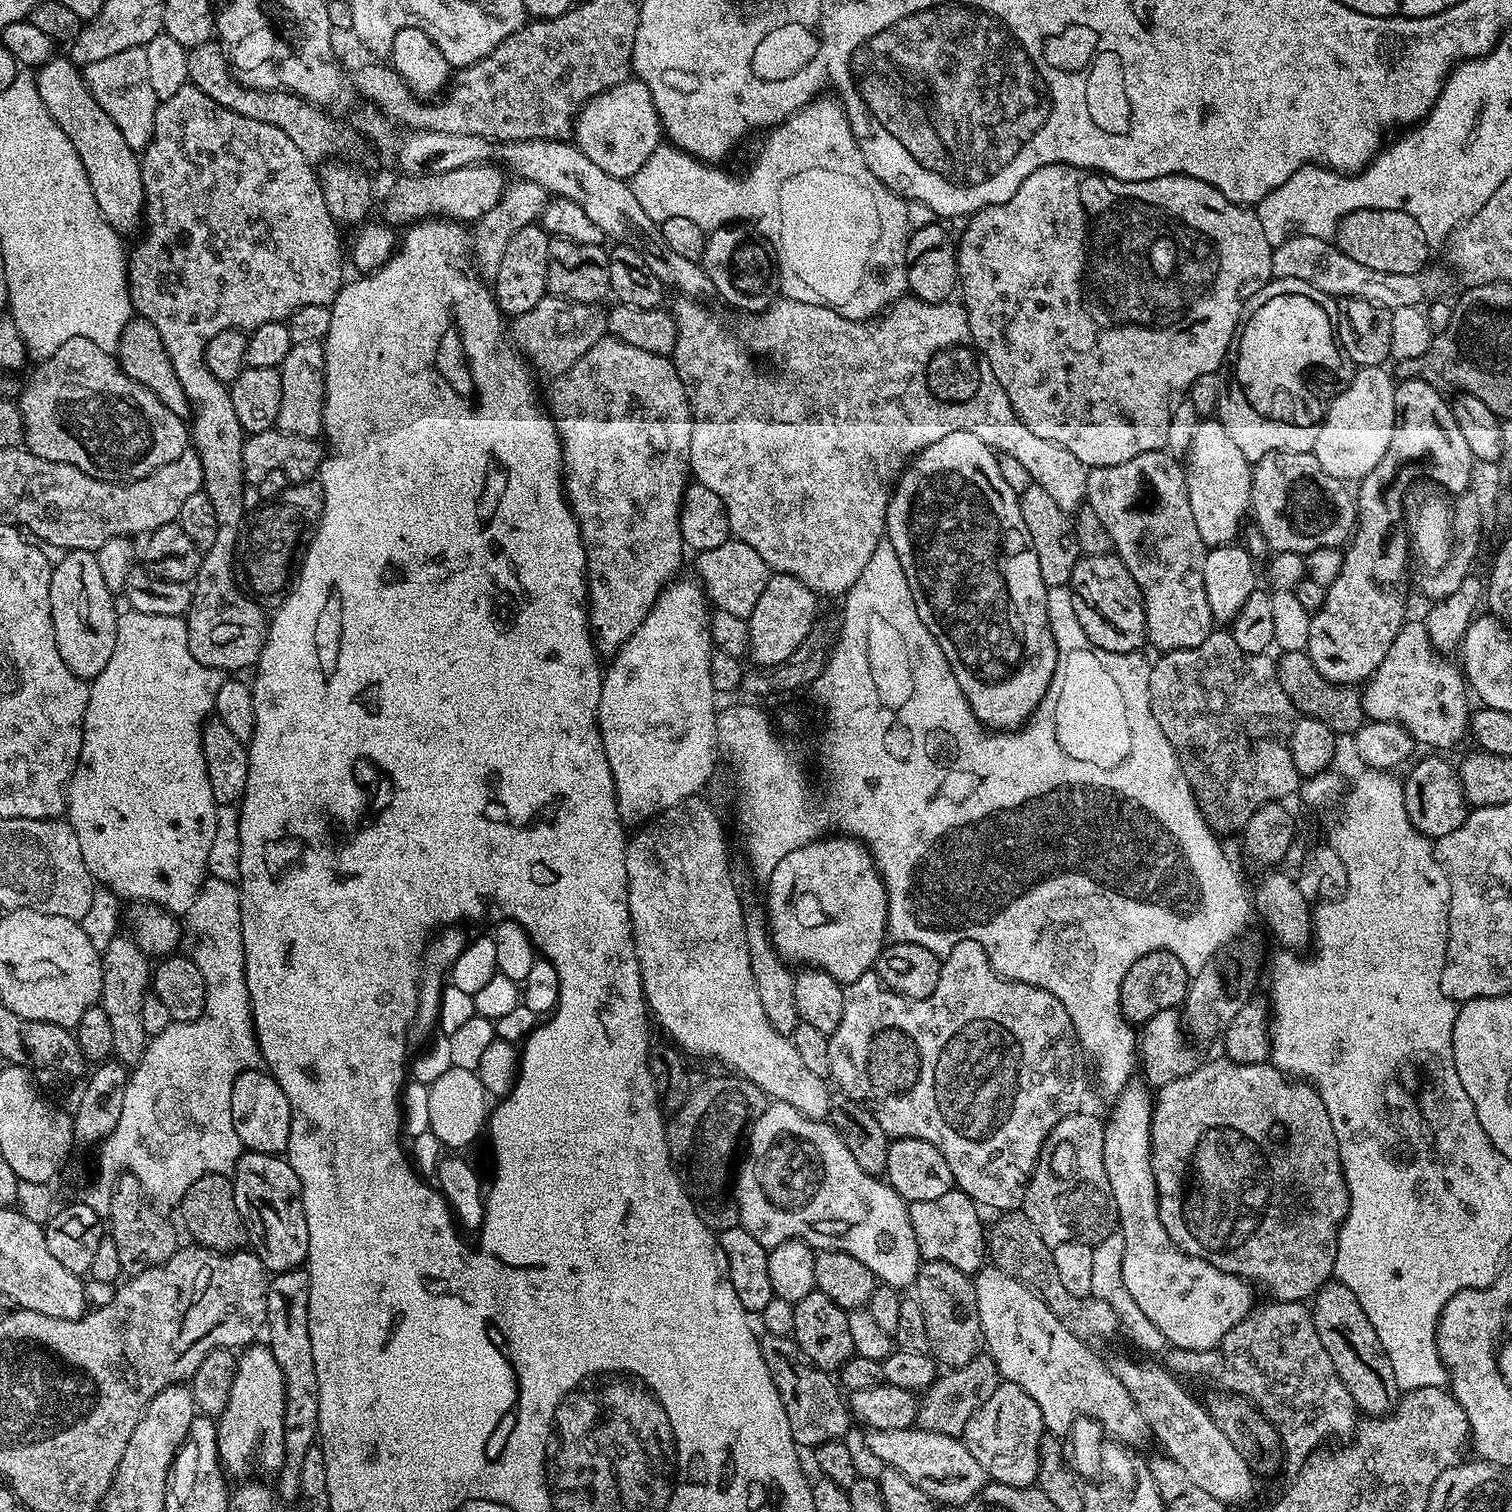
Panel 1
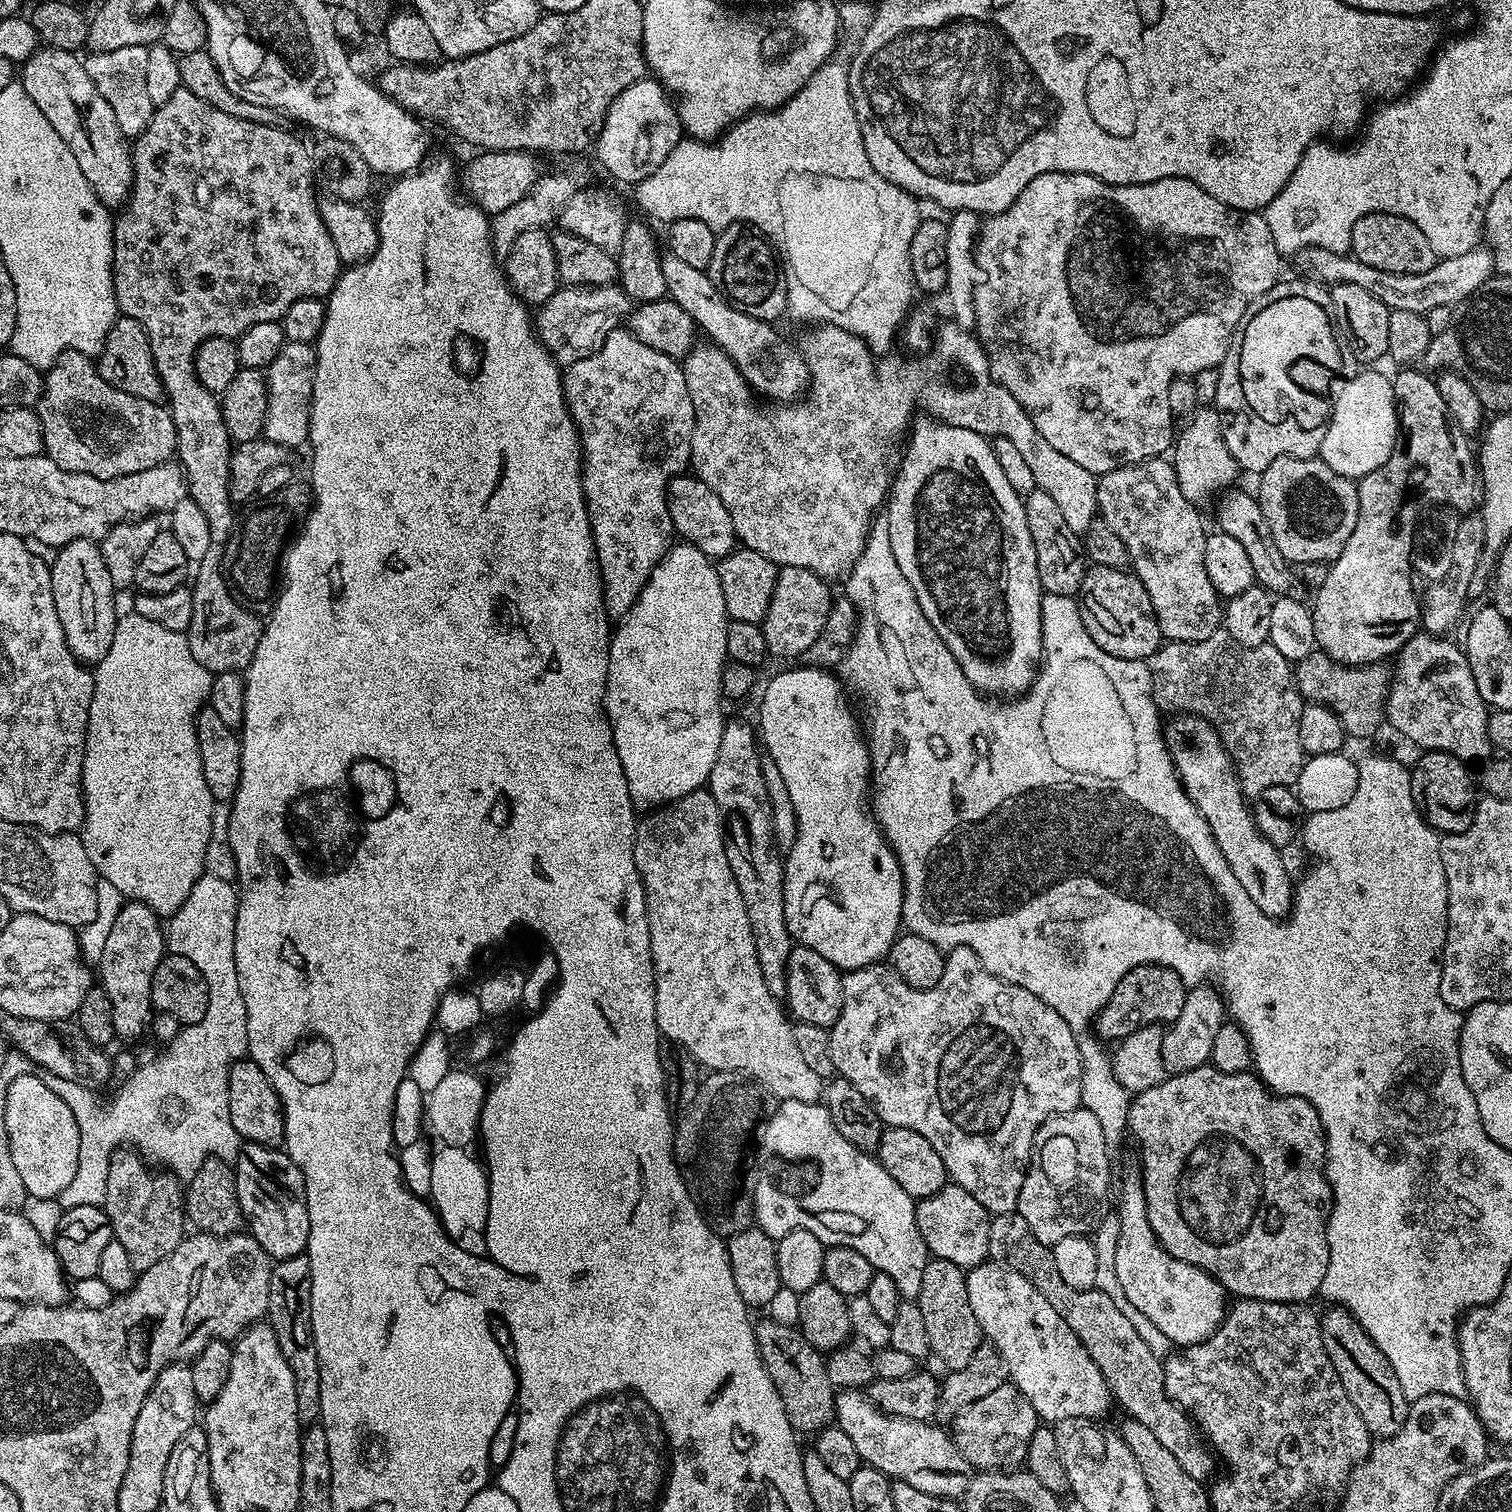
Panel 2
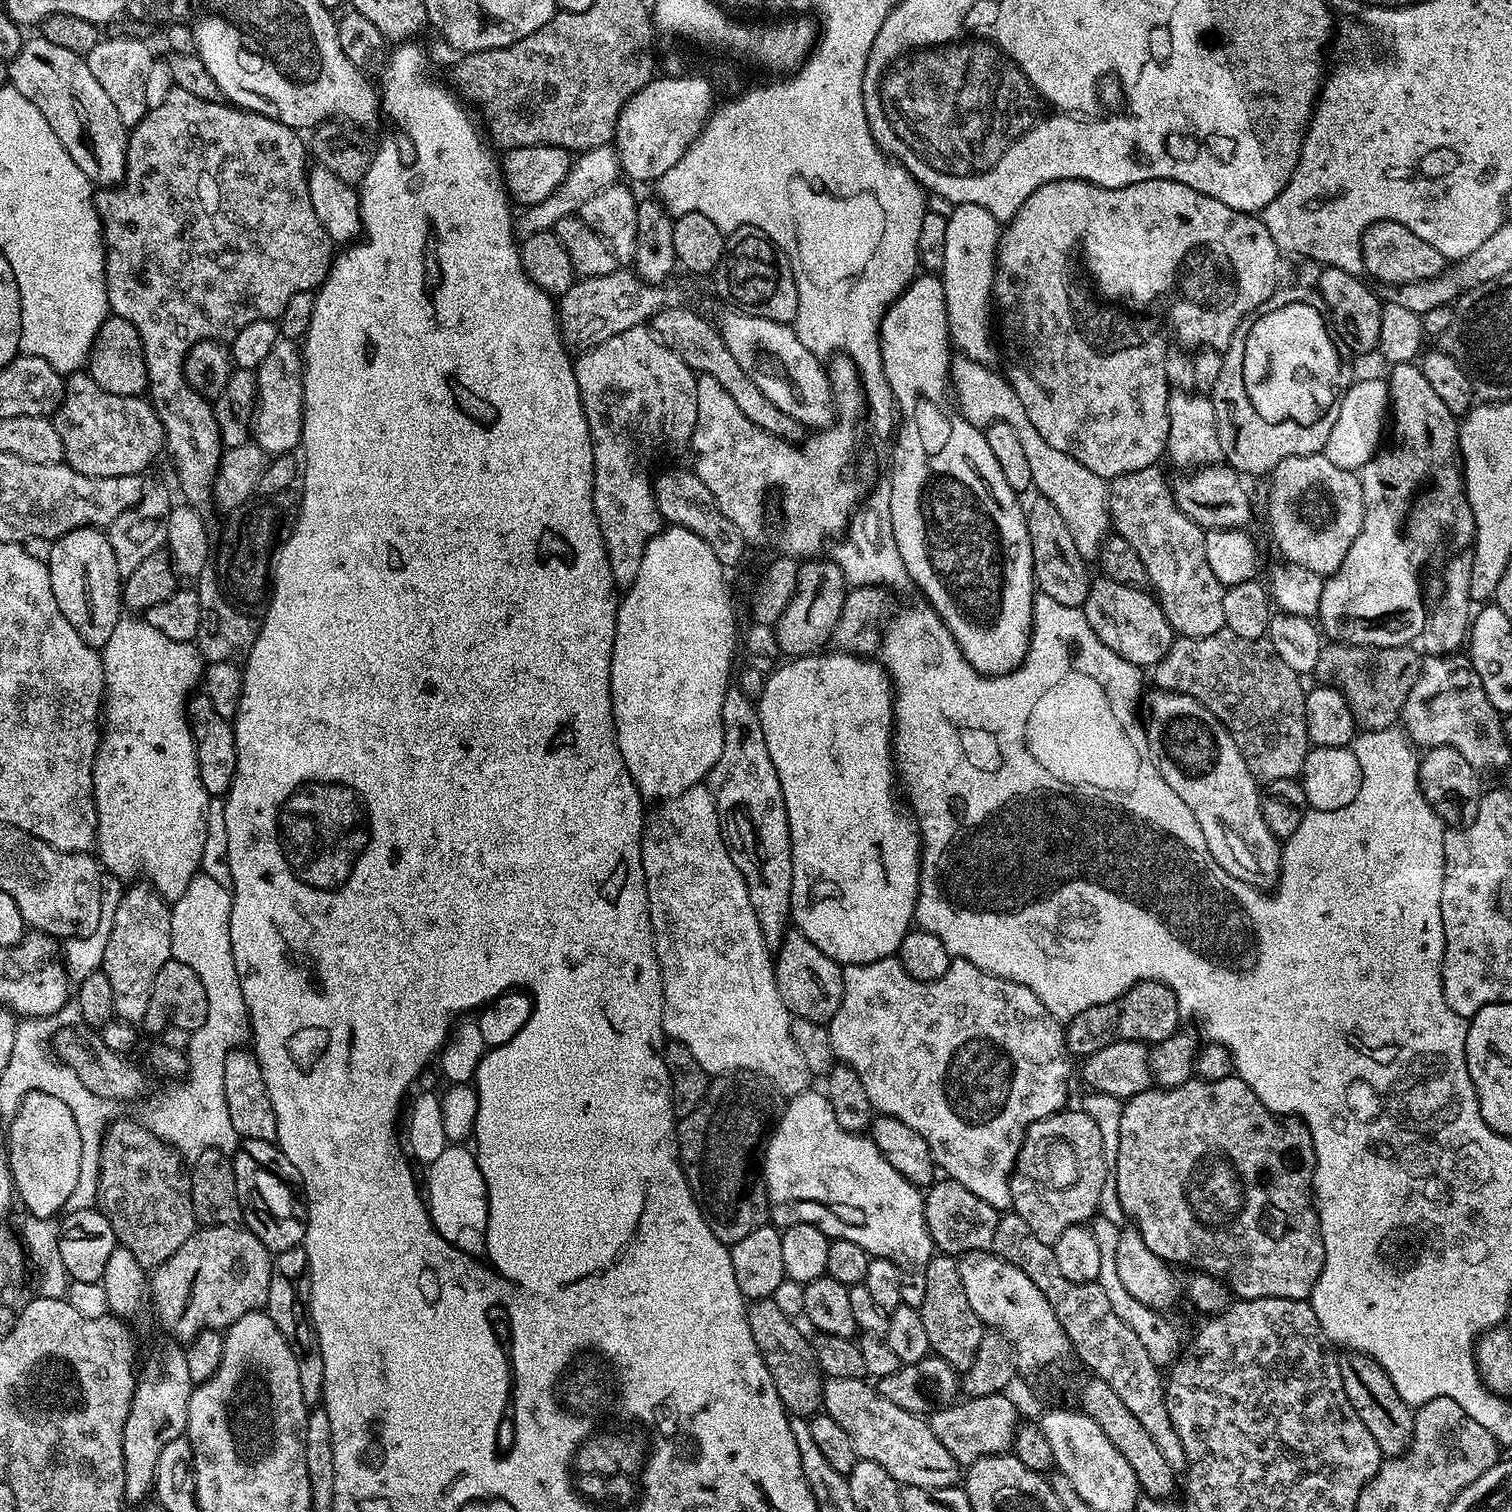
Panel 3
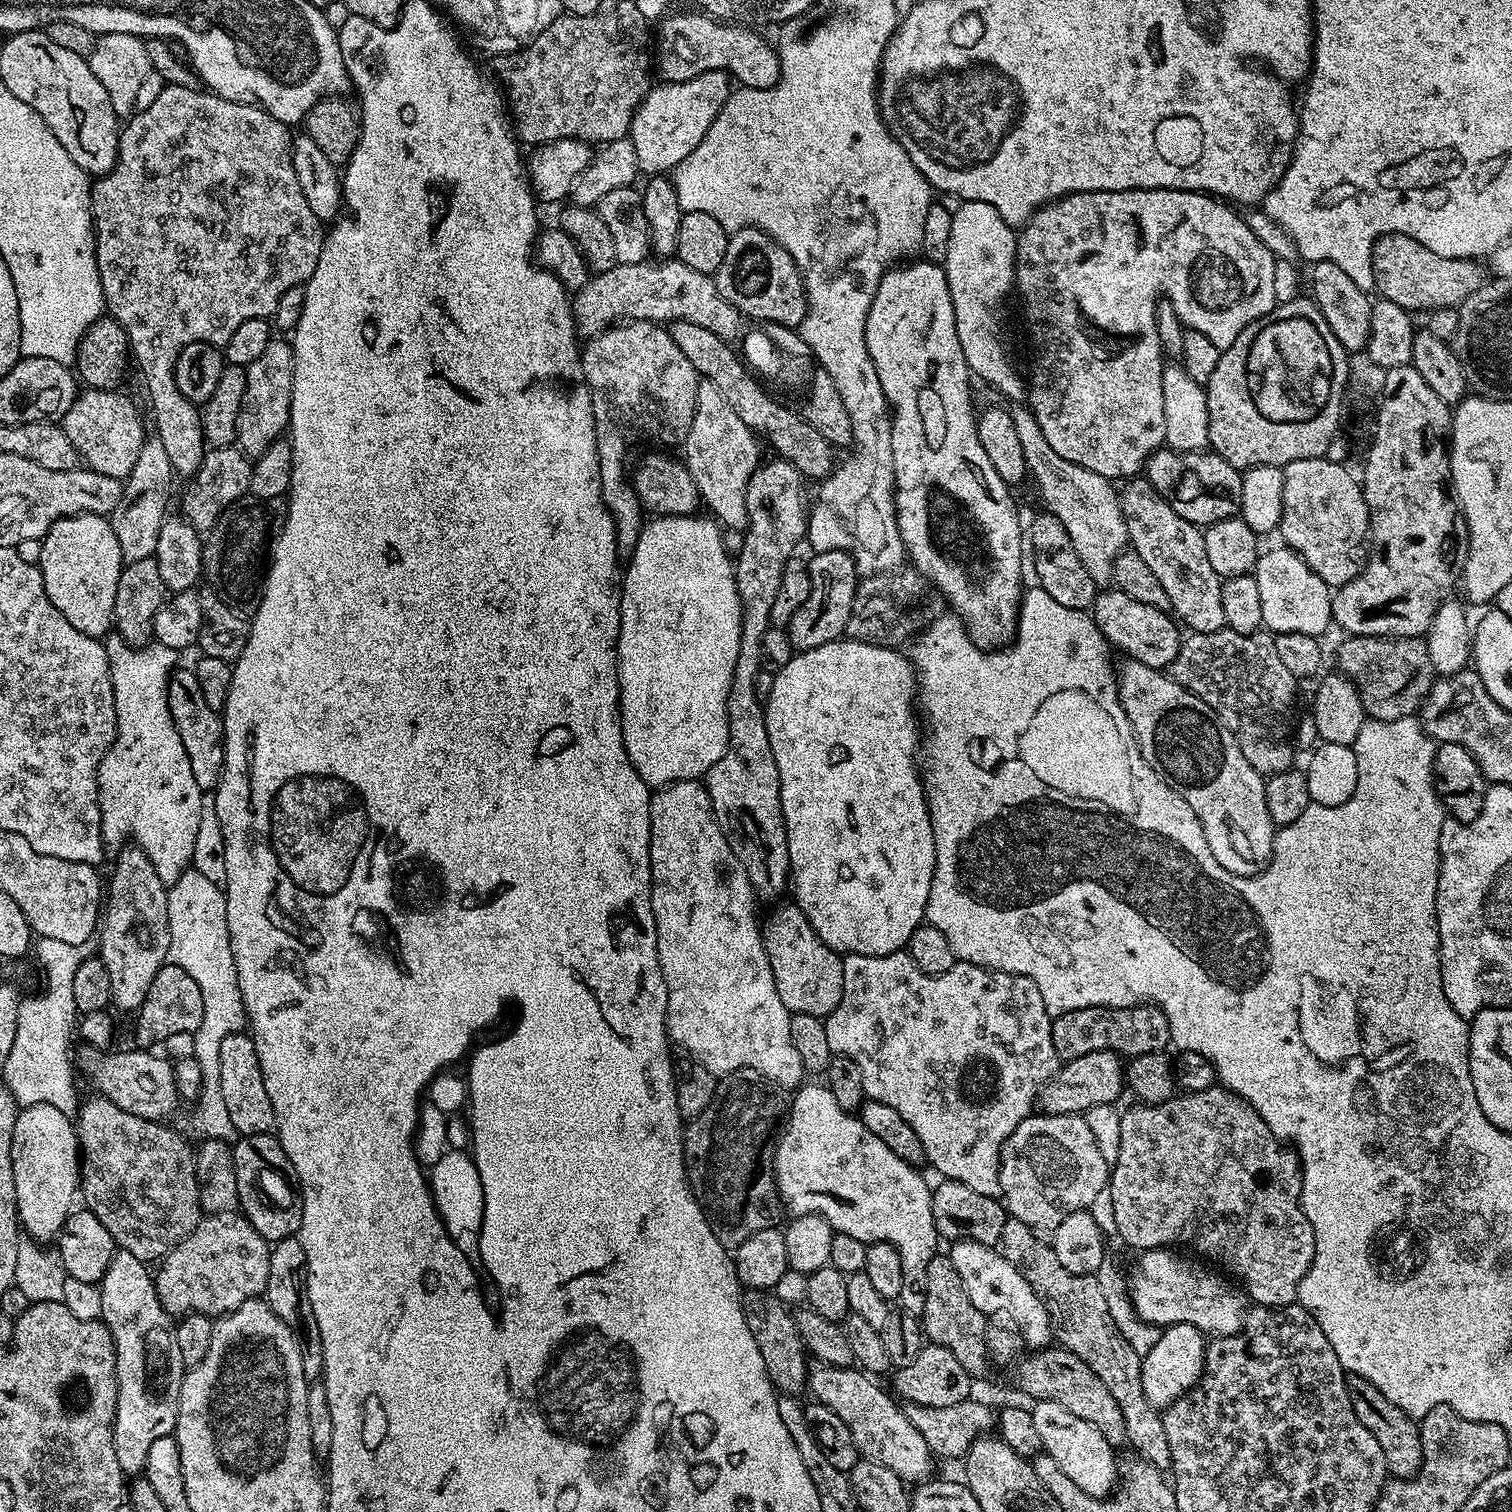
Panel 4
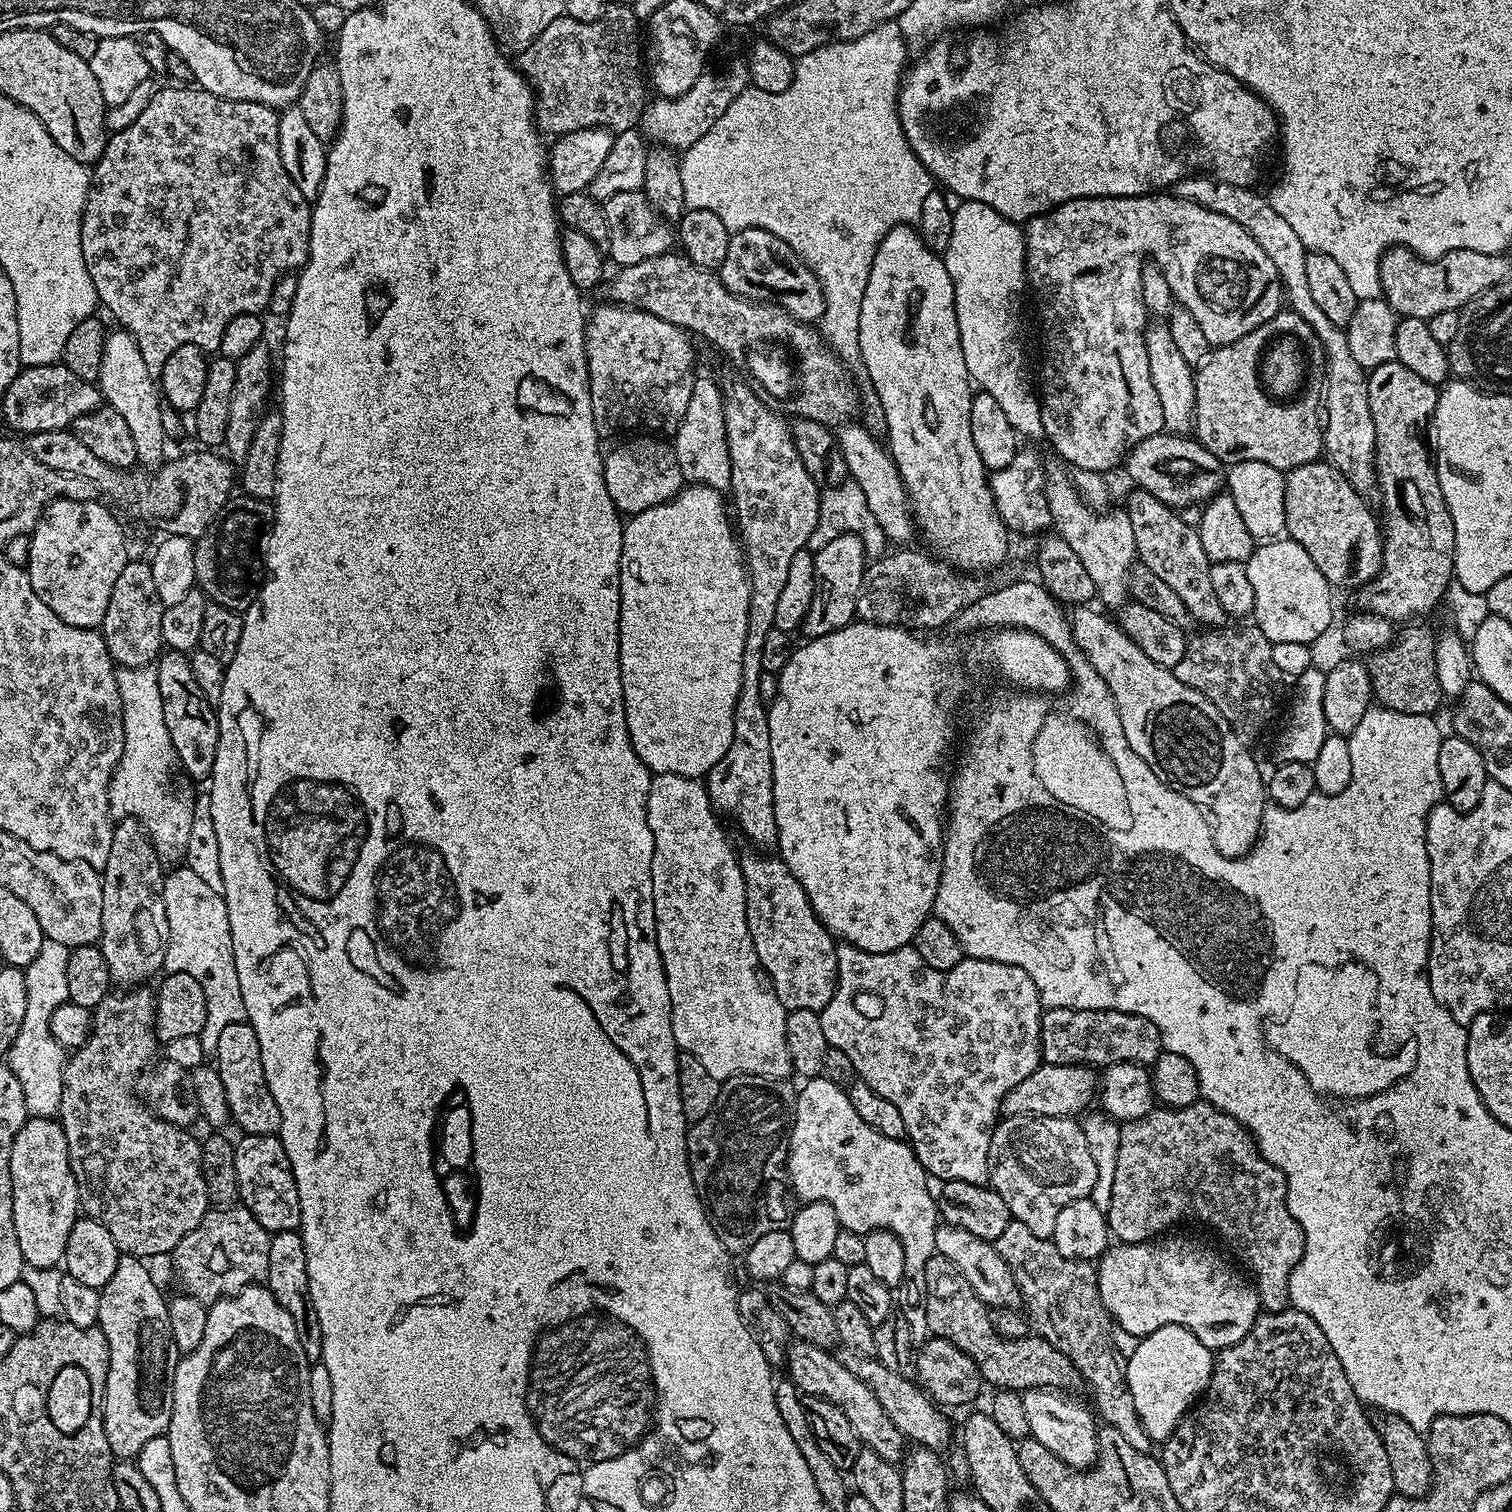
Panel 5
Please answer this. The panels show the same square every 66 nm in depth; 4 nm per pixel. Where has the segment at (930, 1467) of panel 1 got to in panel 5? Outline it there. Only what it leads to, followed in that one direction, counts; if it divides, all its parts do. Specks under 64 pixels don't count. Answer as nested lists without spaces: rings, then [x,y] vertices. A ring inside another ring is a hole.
[[[796,1340],[789,1344],[786,1357],[787,1379],[791,1380],[804,1396],[821,1396],[826,1402],[834,1402],[850,1426],[854,1426],[854,1434],[858,1434],[861,1445],[874,1450],[882,1458],[886,1458],[892,1464],[899,1465],[906,1455],[906,1437],[903,1432],[894,1426],[886,1410],[882,1410],[882,1402],[874,1398],[874,1390],[862,1378],[850,1374],[846,1370],[843,1359],[833,1354],[827,1348],[819,1348],[805,1340]]]

